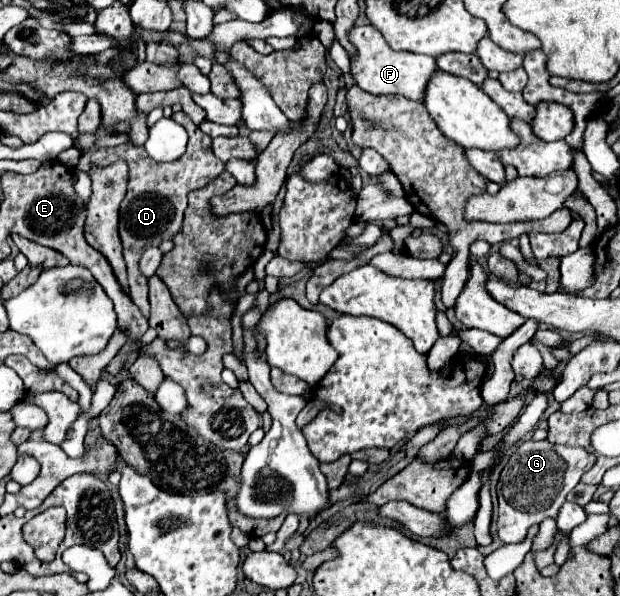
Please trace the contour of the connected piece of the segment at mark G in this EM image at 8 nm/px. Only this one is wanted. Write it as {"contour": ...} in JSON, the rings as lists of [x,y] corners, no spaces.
{"contour":[[[524,441],[510,455],[498,481],[498,537],[504,543],[522,543],[528,529],[540,525],[544,519],[558,517],[566,495],[580,483],[582,475],[594,467],[596,455],[582,447],[552,445],[542,441]]]}

